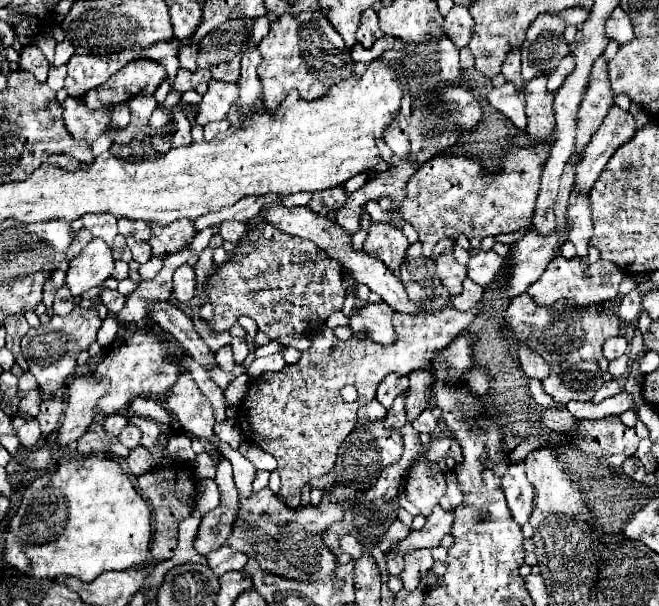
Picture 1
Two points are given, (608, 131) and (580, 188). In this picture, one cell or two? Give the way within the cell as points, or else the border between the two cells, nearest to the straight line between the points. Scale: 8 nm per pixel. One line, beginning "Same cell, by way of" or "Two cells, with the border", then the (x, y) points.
Same cell, by way of (583, 177)

